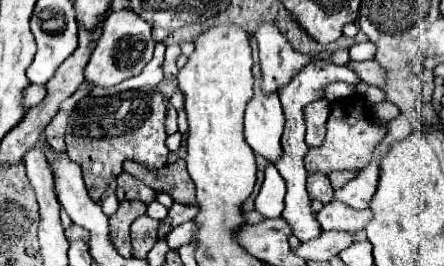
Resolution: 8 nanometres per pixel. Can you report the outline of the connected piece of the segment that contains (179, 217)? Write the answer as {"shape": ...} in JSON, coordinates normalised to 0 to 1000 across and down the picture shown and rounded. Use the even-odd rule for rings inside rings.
{"shape":[[[390,759],[390,782],[381,789],[381,812],[358,850],[358,895],[367,895],[372,880],[381,880],[390,850],[403,850],[403,842],[412,842],[421,827],[435,827],[439,812],[444,812],[444,774],[439,767]]]}

